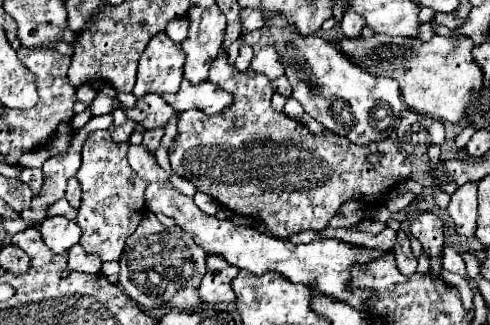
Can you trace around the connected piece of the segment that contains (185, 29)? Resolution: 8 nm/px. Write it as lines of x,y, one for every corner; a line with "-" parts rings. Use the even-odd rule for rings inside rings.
187,17
171,21
171,23
167,25
165,31
167,31
167,35
169,35
175,43
181,43
181,41
187,39
187,35
189,35
189,23
187,23

